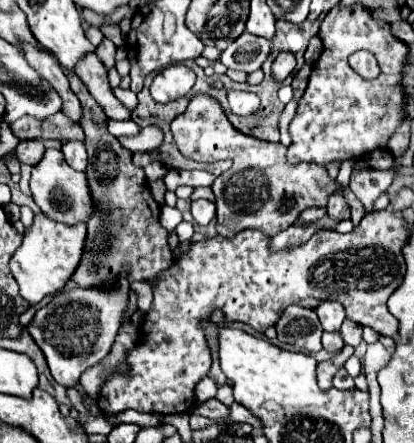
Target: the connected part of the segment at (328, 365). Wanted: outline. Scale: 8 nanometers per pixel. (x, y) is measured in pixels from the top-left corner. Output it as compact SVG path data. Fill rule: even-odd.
M345 345L343 348L348 348L347 353L340 353L333 358L333 361L321 361L317 363L317 383L321 389L331 389L331 379L335 375L335 371L338 371L343 367L344 363L354 354L354 348Z

